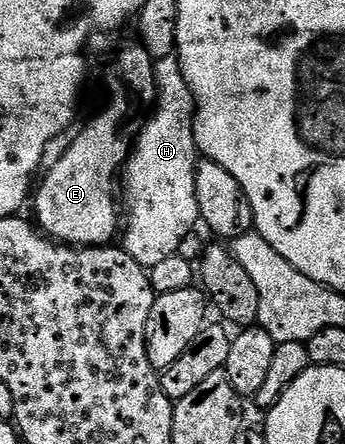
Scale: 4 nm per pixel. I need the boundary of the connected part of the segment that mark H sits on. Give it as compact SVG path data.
M161 107L157 111L157 116L153 120L146 122L142 126L141 134L135 140L135 150L130 154L129 159L125 162L123 168L123 191L125 187L125 199L123 195L123 207L129 210L129 216L126 214L123 219L123 239L125 235L125 243L123 249L131 257L135 257L135 261L139 261L139 265L146 269L159 265L162 261L167 261L167 257L178 254L182 250L181 242L188 237L193 231L193 226L198 226L201 214L199 213L199 201L195 197L195 173L199 162L199 152L197 150L197 142L193 136L193 117L192 114L180 115L177 111L172 111L169 107Z

